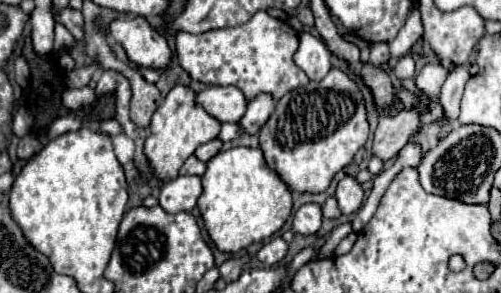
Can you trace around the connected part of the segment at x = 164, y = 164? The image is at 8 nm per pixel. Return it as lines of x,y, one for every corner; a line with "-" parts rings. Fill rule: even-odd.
177,84
167,98
161,102
161,106
155,110
149,130
147,130
147,140
145,140
145,156
147,162
153,170
153,174
161,182
171,182
179,176
181,164
205,142
217,138
221,130
221,122
209,116
201,106
195,104
195,92
187,86

